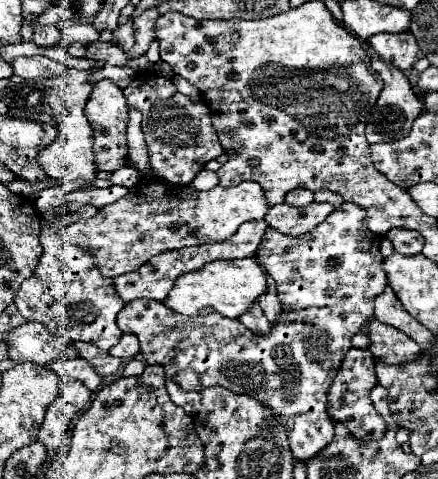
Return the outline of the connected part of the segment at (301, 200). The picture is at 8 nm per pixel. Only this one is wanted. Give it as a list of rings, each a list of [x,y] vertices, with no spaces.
[[[295,189],[293,193],[287,193],[287,197],[285,197],[285,203],[293,205],[293,207],[305,207],[311,201],[313,201],[313,193],[307,189]]]

